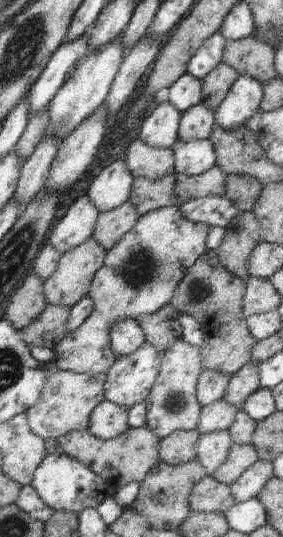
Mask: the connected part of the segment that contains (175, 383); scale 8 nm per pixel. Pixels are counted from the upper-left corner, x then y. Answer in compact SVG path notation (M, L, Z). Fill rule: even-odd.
M183 338L174 340L170 347L161 354L159 372L149 392L149 398L145 402L146 426L157 438L165 438L175 431L196 430L202 407L197 400L196 392L202 370L200 349L187 344Z

